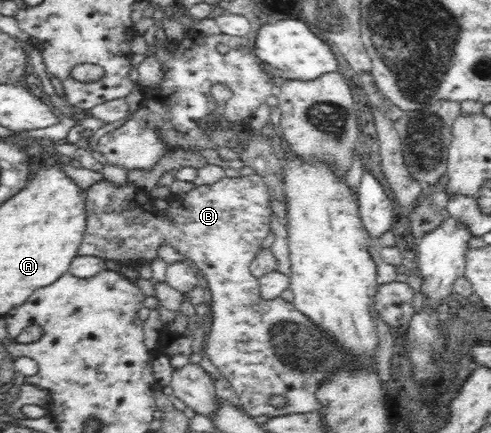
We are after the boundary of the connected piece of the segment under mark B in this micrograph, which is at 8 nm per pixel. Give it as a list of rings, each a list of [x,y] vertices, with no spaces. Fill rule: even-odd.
[[[257,173],[251,174],[248,176],[240,177],[223,177],[221,180],[214,182],[213,184],[207,184],[203,186],[197,186],[191,192],[186,192],[185,194],[170,194],[168,197],[168,213],[163,215],[153,204],[155,198],[151,195],[151,192],[148,193],[137,187],[134,183],[128,181],[122,187],[117,187],[110,181],[106,179],[101,180],[101,182],[95,182],[93,186],[85,191],[85,202],[87,204],[87,230],[83,235],[83,240],[81,241],[78,254],[79,256],[96,256],[102,258],[103,260],[115,259],[121,264],[130,264],[131,266],[142,266],[143,262],[140,261],[141,258],[147,259],[149,264],[152,260],[159,257],[158,248],[165,243],[173,246],[181,253],[187,261],[193,264],[196,268],[199,268],[200,272],[203,272],[204,278],[207,279],[208,286],[211,290],[211,308],[212,320],[211,328],[207,331],[209,338],[206,340],[205,349],[203,353],[209,358],[211,363],[218,368],[220,374],[227,378],[231,383],[231,386],[236,393],[236,396],[240,398],[242,408],[246,411],[247,414],[251,416],[281,416],[288,415],[293,413],[306,413],[313,412],[320,409],[320,404],[318,403],[318,397],[316,392],[318,391],[318,386],[331,374],[334,373],[337,369],[354,369],[354,366],[359,364],[359,359],[349,355],[349,352],[342,350],[336,344],[336,340],[332,336],[328,336],[326,332],[323,332],[320,328],[317,328],[316,324],[313,324],[302,312],[299,312],[294,303],[285,301],[282,297],[277,296],[277,298],[271,298],[271,300],[265,300],[260,295],[259,290],[259,281],[250,273],[250,264],[252,260],[257,255],[257,252],[260,250],[259,246],[263,242],[264,238],[267,238],[267,235],[270,234],[270,222],[271,216],[273,215],[272,209],[270,208],[270,196],[267,190],[267,185],[265,184],[264,178]],[[271,396],[285,396],[288,402],[284,407],[275,407],[269,403],[269,398]]]

